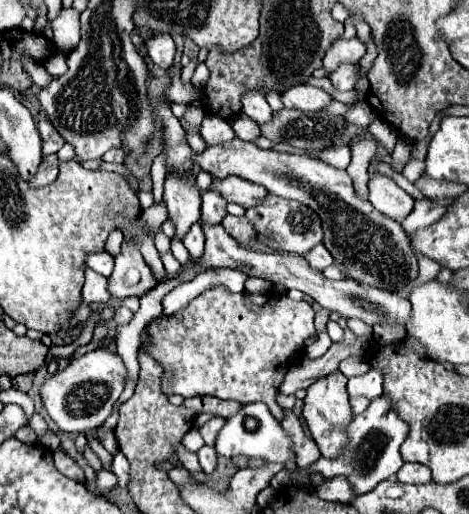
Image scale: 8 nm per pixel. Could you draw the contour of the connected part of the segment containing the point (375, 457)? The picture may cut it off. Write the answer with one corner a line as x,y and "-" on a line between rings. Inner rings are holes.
385,394
373,398
369,408
353,418
347,434
349,434
349,444
347,444
343,456
339,456
337,460
327,460
321,456
303,473
321,472
327,478
345,476
345,478
349,478
349,482
353,484
357,494
365,494
365,492
373,490
379,482
393,476
403,466
399,448
409,434
409,424
399,414
395,414
393,404
389,404
389,398
385,398

